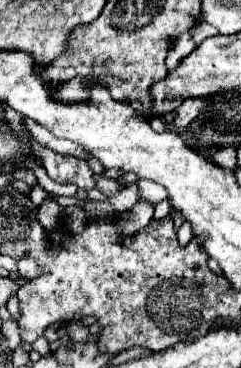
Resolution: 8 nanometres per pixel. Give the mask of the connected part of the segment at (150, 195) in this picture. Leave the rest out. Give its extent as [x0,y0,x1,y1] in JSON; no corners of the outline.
[135,180,167,204]

